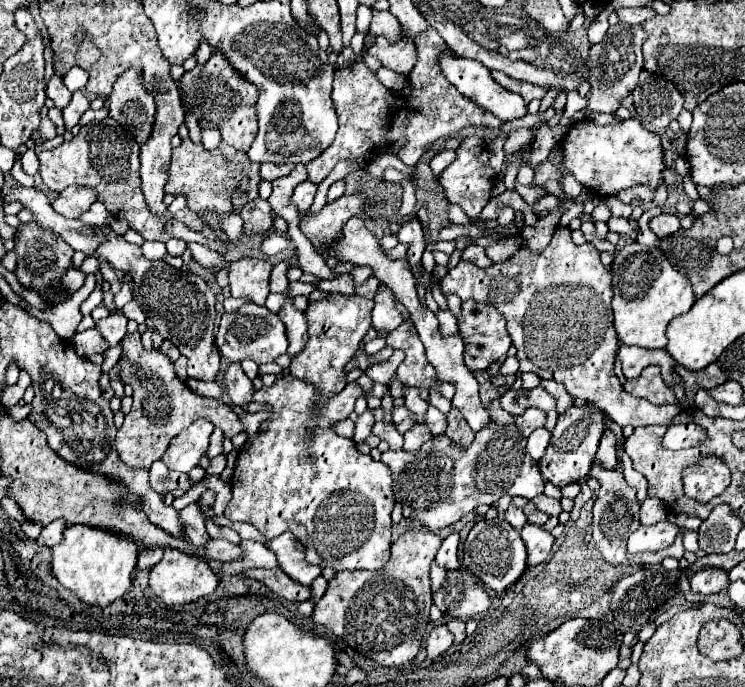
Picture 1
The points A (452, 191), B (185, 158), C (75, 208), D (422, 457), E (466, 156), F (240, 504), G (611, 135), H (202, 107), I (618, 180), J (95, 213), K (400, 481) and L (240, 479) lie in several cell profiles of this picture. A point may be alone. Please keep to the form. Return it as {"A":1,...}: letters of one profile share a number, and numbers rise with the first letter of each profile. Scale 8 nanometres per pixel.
{"A":1,"B":2,"C":3,"D":4,"E":1,"F":5,"G":6,"H":7,"I":6,"J":8,"K":4,"L":5}

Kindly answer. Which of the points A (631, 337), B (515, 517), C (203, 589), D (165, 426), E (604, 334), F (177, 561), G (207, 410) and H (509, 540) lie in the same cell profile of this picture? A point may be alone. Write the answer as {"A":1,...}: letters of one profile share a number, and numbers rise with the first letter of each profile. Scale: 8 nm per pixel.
{"A":1,"B":2,"C":3,"D":4,"E":5,"F":3,"G":4,"H":6}

